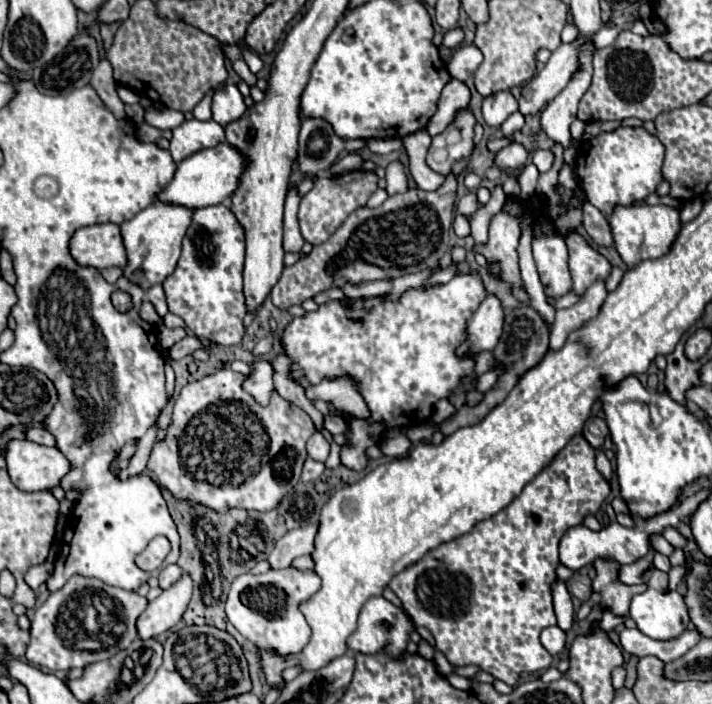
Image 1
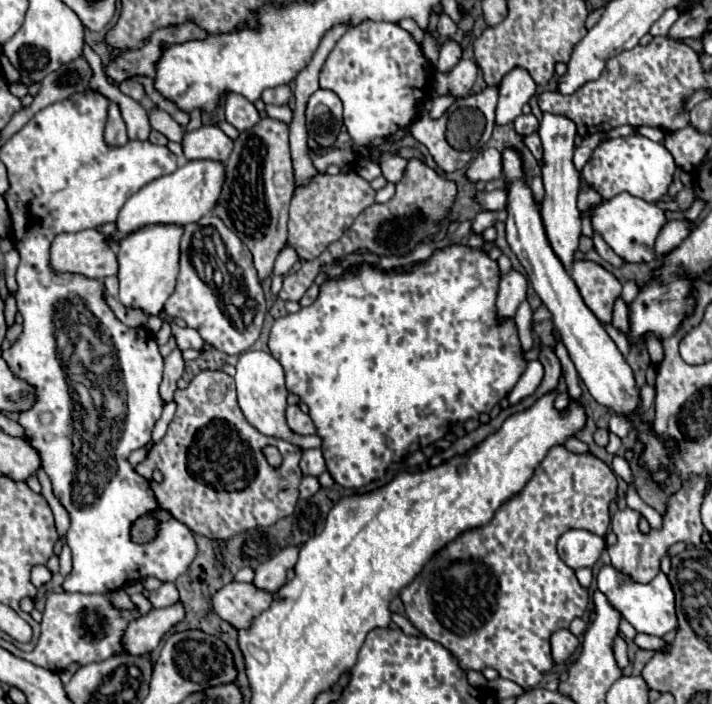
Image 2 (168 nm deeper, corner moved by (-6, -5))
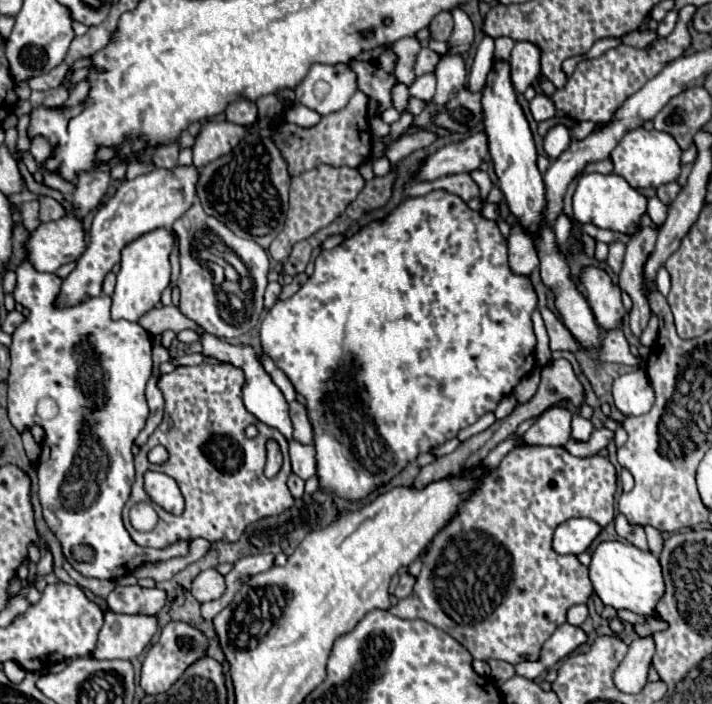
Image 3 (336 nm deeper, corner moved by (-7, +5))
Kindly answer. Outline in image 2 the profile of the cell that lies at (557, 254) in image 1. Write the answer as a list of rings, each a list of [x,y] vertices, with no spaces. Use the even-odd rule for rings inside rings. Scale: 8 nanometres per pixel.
[[[544,114],[540,130],[542,138],[542,178],[544,178],[544,200],[542,200],[542,218],[544,218],[544,228],[550,240],[552,250],[568,270],[574,260],[574,252],[578,248],[578,238],[580,238],[580,210],[576,206],[576,196],[580,190],[580,174],[572,162],[574,154],[574,140],[576,140],[576,126],[572,120],[566,116],[554,116],[554,114]]]

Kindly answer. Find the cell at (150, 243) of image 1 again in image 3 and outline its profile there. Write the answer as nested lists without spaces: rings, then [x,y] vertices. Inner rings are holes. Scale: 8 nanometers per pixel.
[[[169,228],[151,230],[123,248],[121,270],[117,274],[117,286],[113,292],[113,306],[111,306],[113,320],[125,318],[129,322],[137,322],[141,314],[151,310],[161,300],[161,292],[169,286],[171,280],[169,254],[173,252],[173,248],[175,248],[175,238]]]

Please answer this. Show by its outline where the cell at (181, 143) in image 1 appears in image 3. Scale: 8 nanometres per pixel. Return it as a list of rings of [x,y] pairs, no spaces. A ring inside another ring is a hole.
[[[207,120],[193,144],[193,164],[197,168],[217,160],[225,152],[231,152],[241,136],[245,136],[245,128],[227,120]]]

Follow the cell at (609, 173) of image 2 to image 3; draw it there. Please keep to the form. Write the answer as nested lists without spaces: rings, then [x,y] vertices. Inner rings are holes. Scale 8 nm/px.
[[[643,126],[629,130],[617,146],[611,150],[613,174],[623,176],[633,188],[657,188],[677,180],[681,172],[681,148],[673,136],[657,130],[645,130]]]

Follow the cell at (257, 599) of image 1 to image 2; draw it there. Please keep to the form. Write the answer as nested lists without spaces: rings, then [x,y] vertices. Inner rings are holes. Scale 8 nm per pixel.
[[[230,582],[212,596],[214,612],[234,628],[248,628],[252,618],[272,602],[272,592],[262,592],[248,582]]]

